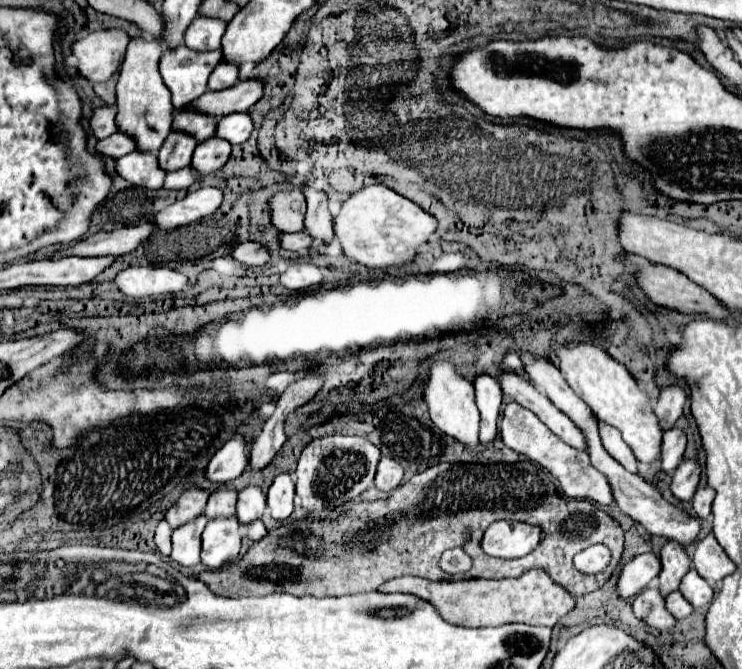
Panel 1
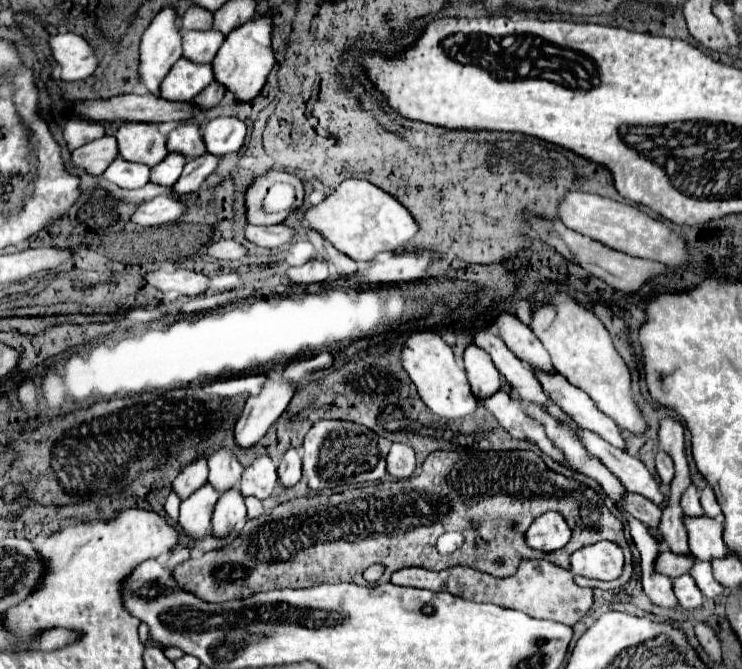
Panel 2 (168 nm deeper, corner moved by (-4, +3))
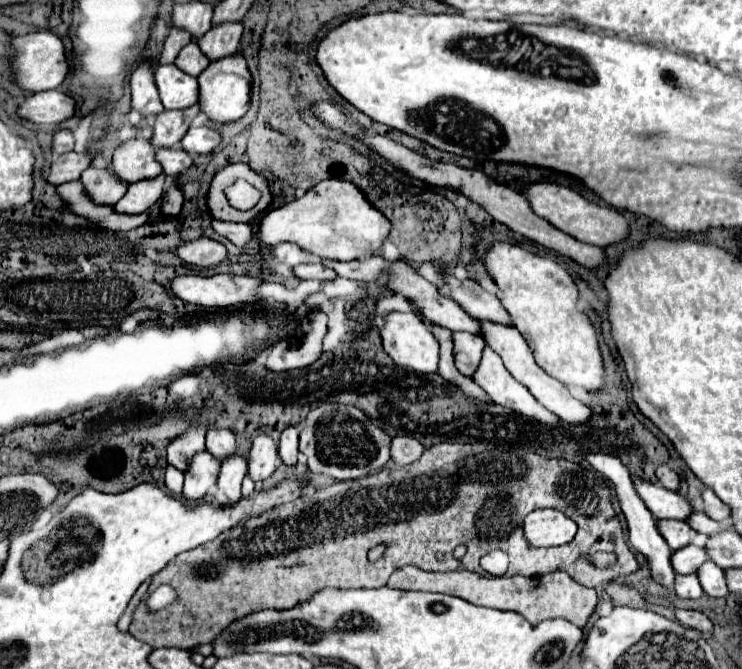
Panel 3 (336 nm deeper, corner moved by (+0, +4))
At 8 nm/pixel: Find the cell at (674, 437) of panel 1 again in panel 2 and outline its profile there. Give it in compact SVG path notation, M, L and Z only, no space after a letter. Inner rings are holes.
M659 450L657 458L655 458L655 464L657 464L657 474L661 478L663 484L669 484L675 476L675 466L671 462L671 456L665 452L665 450Z

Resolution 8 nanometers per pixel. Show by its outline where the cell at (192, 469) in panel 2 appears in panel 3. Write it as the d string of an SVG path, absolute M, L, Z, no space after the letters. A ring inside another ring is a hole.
M191 423L187 431L177 435L167 445L167 461L181 471L187 471L191 457L205 449L205 427L201 423Z

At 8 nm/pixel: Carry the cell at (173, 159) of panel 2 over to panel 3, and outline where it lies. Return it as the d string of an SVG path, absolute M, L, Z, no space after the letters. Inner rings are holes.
M165 175L155 177L155 179L137 181L115 203L115 207L113 207L115 213L127 213L127 215L145 213L163 195L163 181L165 181Z

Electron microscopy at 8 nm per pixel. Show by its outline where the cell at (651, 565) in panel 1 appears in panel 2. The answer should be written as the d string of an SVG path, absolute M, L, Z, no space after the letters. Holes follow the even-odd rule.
M663 548L659 552L659 558L655 558L655 572L657 574L665 574L669 578L677 578L677 576L689 572L691 566L693 566L691 556L673 554L669 548Z

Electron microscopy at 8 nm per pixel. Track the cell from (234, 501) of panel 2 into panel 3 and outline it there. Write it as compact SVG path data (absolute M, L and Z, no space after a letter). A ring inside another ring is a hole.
M233 453L221 461L215 499L219 505L231 505L241 497L241 481L247 475L247 457Z

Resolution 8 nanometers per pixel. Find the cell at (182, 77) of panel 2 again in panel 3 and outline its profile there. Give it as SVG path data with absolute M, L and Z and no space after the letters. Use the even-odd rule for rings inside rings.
M159 65L155 69L155 85L165 109L187 109L197 103L197 79L175 65Z

